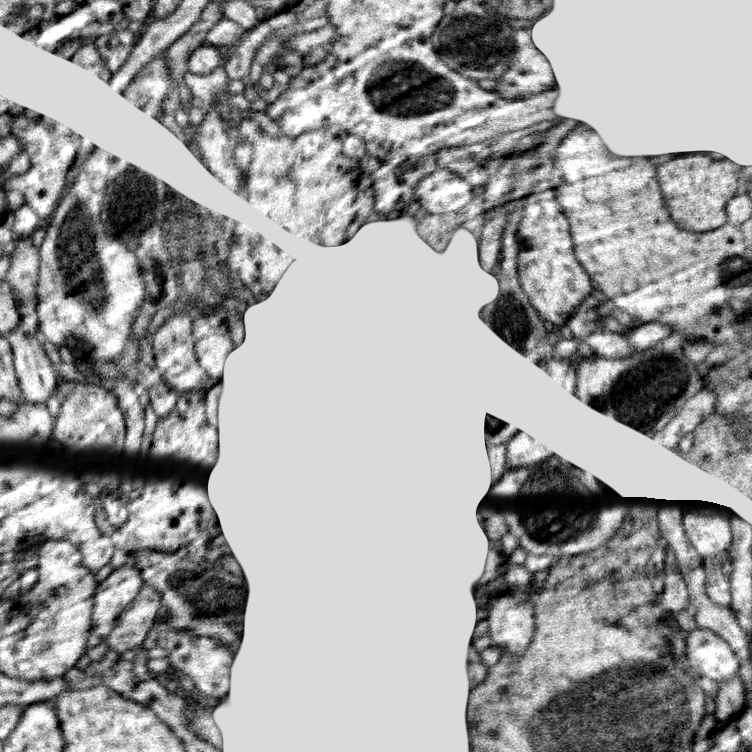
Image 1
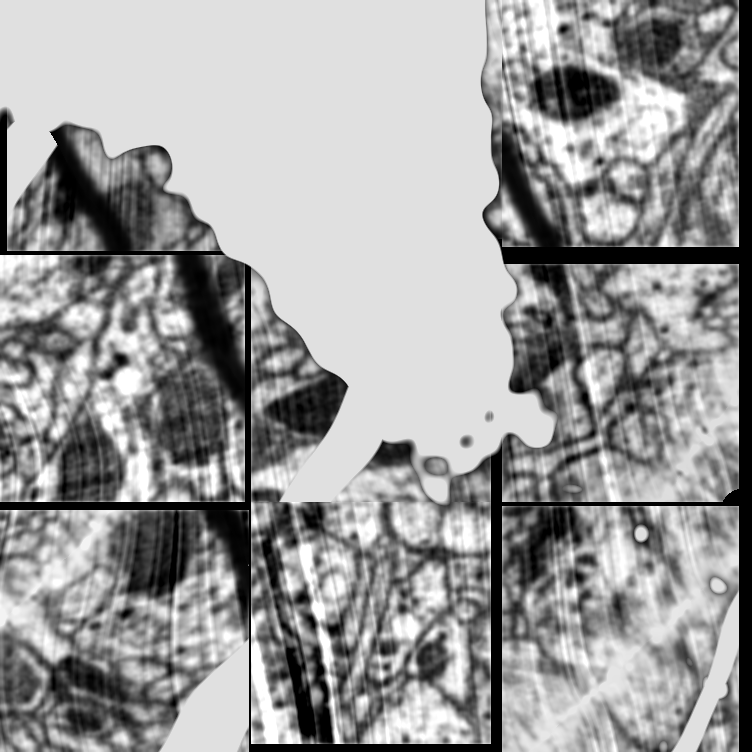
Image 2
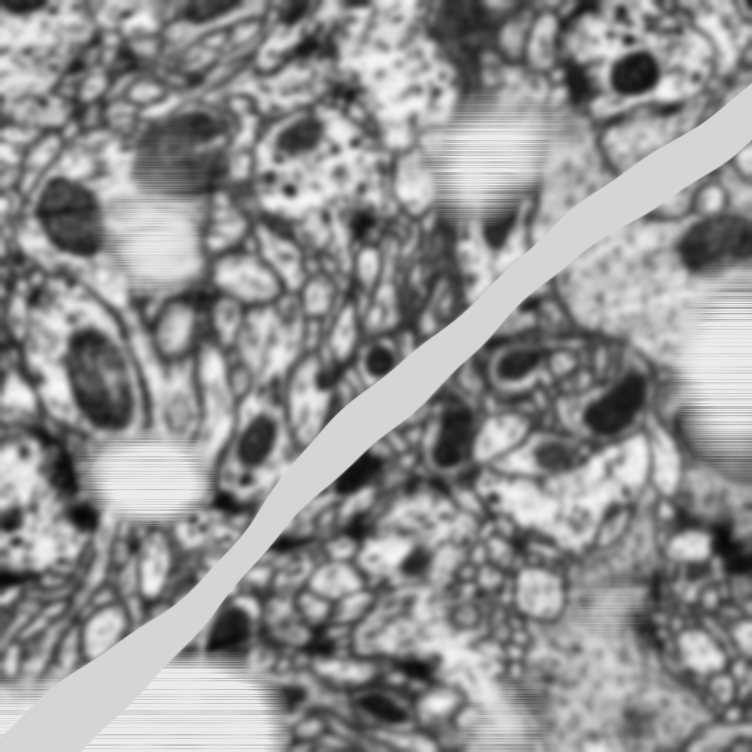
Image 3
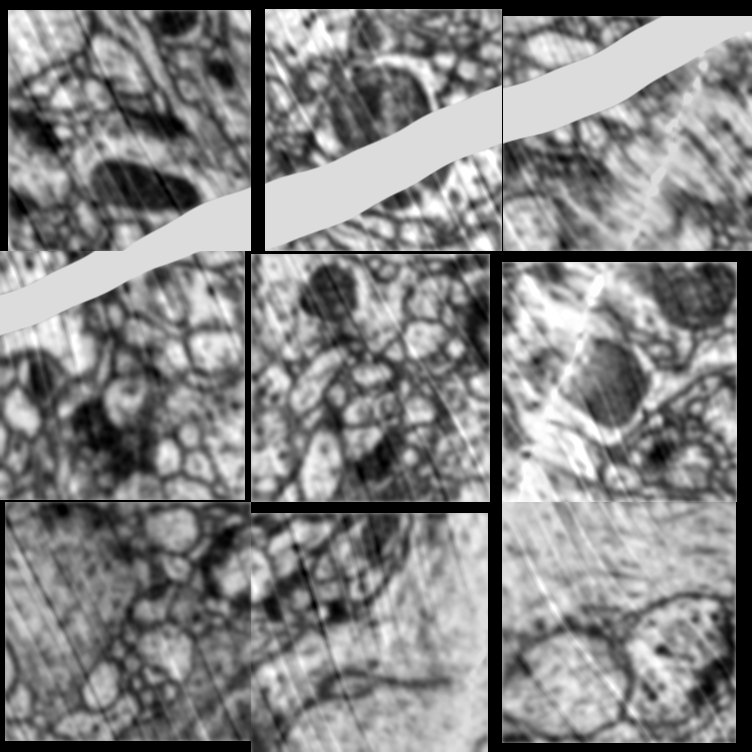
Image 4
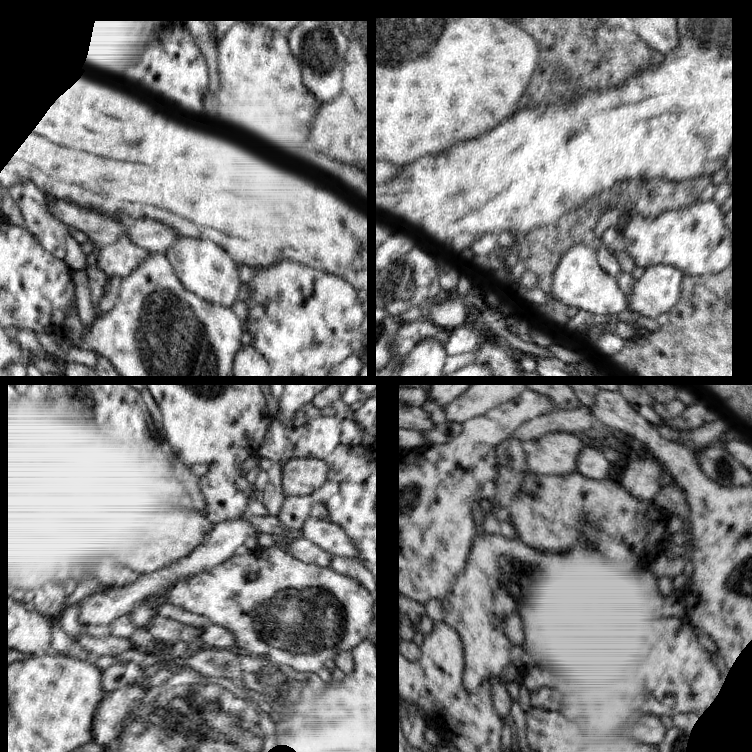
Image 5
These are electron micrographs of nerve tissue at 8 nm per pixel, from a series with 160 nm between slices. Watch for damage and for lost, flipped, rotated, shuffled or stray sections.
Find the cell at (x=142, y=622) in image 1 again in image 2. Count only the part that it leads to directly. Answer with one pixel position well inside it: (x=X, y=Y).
(x=643, y=346)

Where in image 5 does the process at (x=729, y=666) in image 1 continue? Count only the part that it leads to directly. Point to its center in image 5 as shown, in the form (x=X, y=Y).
(x=657, y=290)

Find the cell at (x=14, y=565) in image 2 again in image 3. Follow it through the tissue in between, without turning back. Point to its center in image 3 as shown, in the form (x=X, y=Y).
(x=319, y=609)

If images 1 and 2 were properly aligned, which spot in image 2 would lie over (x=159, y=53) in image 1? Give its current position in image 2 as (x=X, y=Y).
(x=125, y=324)

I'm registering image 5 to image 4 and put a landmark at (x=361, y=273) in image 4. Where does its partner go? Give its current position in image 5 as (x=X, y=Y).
(x=347, y=518)

